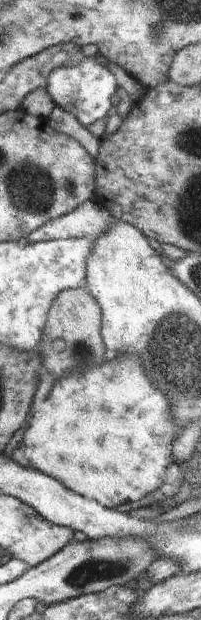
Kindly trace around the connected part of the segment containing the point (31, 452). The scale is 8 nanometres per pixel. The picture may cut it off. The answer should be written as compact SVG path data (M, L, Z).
M122 355L118 357L118 361L108 361L106 363L96 364L93 366L86 366L84 373L80 373L78 370L70 372L66 377L54 381L54 387L52 391L48 393L48 397L41 403L36 403L31 407L32 416L26 421L26 430L22 434L22 440L19 441L21 450L24 457L29 462L31 468L38 470L39 472L47 473L48 476L54 477L62 485L66 485L68 489L73 489L80 495L83 495L89 500L97 501L100 505L107 508L117 508L124 503L134 503L141 500L143 497L149 496L153 491L156 491L166 479L167 469L174 464L172 455L172 443L176 439L176 435L180 433L180 425L174 423L174 417L172 417L170 401L168 397L162 395L162 391L154 389L152 381L148 381L148 377L142 373L142 367L140 367L140 361L138 357L132 357L132 355Z

